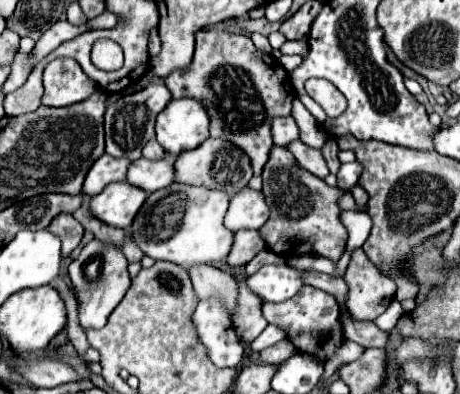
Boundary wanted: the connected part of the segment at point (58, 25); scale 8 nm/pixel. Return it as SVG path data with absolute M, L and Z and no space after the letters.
M60 20L46 30L39 40L35 43L30 63L32 68L52 50L56 49L62 42L71 40L76 36L89 31L87 23L75 26L67 20Z

